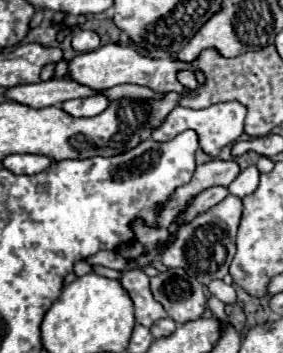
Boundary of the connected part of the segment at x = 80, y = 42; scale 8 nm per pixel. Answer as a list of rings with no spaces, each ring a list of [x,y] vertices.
[[[78,30],[72,36],[72,46],[83,50],[83,52],[91,52],[91,50],[99,48],[101,42],[99,42],[99,36],[94,31]]]

